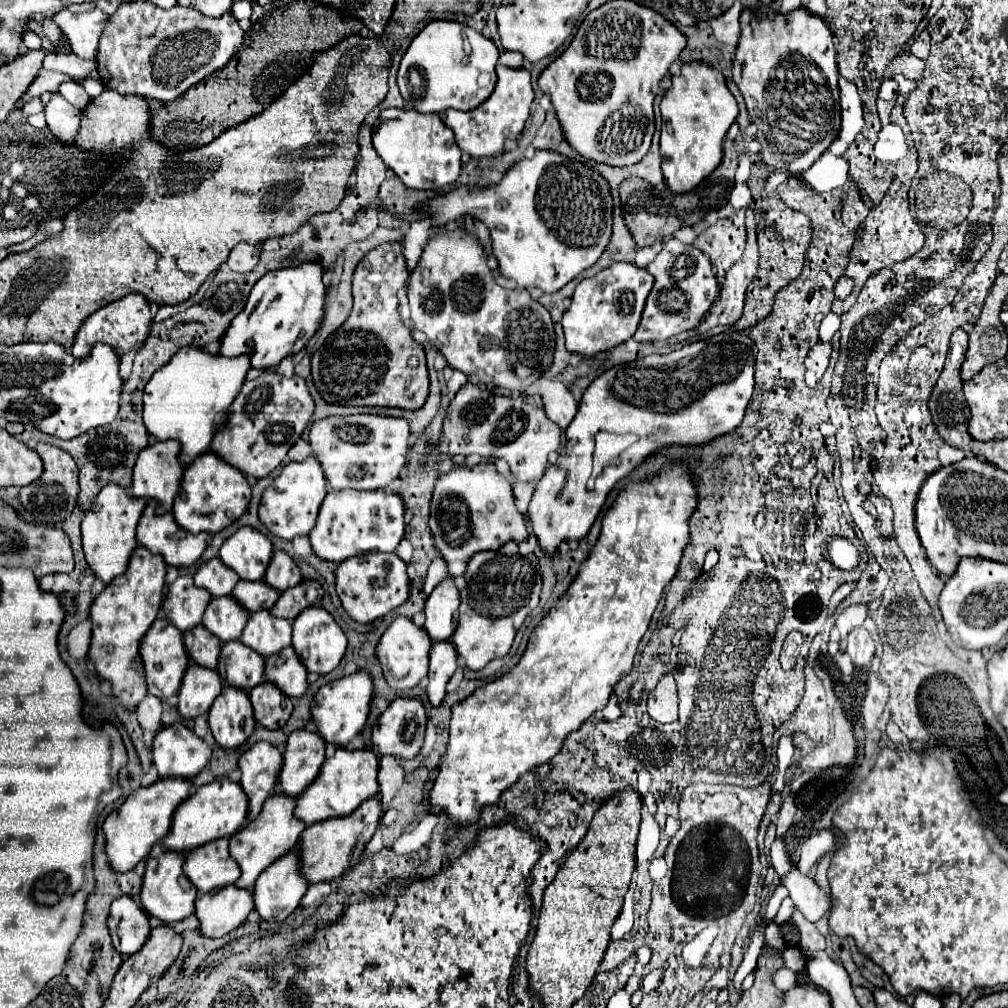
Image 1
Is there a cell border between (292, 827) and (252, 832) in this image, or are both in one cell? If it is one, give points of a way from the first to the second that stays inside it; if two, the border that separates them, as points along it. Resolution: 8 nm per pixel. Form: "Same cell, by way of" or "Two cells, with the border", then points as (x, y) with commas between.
Same cell, by way of (274, 831)

